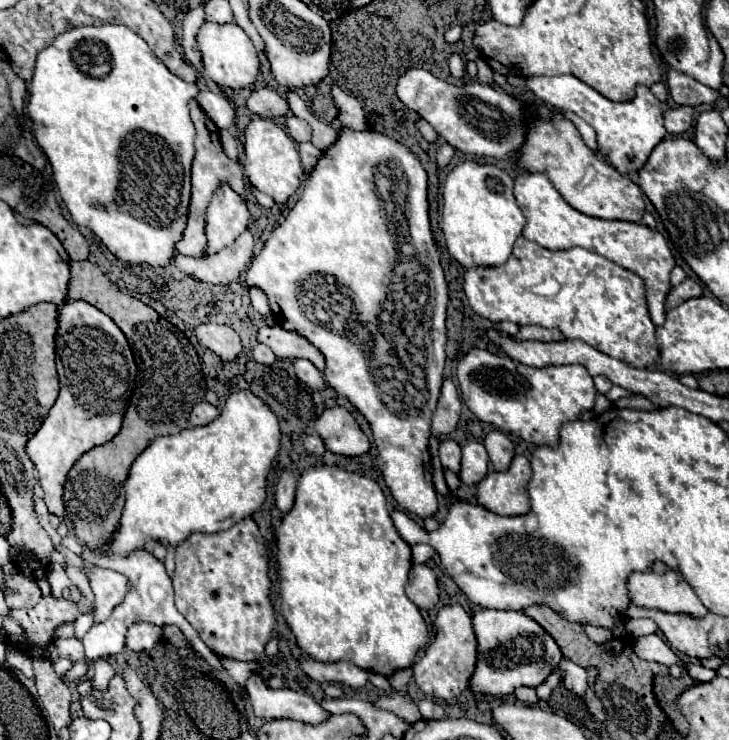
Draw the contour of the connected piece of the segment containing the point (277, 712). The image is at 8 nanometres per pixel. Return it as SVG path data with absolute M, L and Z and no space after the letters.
M252 676L246 684L248 700L254 708L254 714L264 720L274 718L292 718L300 722L316 724L324 718L328 718L328 712L324 712L308 694L296 692L296 690L272 690L268 688L260 676Z

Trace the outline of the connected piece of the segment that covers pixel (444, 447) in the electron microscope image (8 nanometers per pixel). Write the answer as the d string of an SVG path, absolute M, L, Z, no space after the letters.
M442 440L440 442L440 460L442 466L450 468L452 472L460 472L460 446L454 440Z

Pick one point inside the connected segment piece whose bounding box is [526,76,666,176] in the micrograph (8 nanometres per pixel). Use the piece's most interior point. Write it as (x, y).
(626, 132)

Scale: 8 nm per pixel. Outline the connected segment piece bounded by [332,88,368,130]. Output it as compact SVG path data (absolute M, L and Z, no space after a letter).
M332 88L332 96L334 96L334 102L336 102L336 108L340 110L338 118L346 128L352 128L352 130L368 128L368 122L366 122L366 116L362 112L362 106L354 96L344 94L340 88Z

